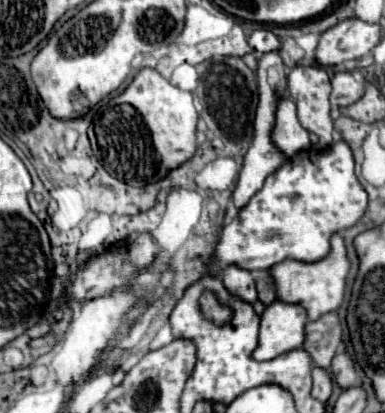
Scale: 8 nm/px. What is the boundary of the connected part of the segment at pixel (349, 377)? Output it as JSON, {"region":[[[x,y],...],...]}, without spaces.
{"region":[[[342,352],[342,354],[334,356],[330,372],[332,372],[334,382],[336,382],[342,390],[348,390],[350,386],[354,386],[354,384],[356,384],[354,364],[352,364],[352,360],[350,360],[350,356],[348,356],[346,352]]]}

